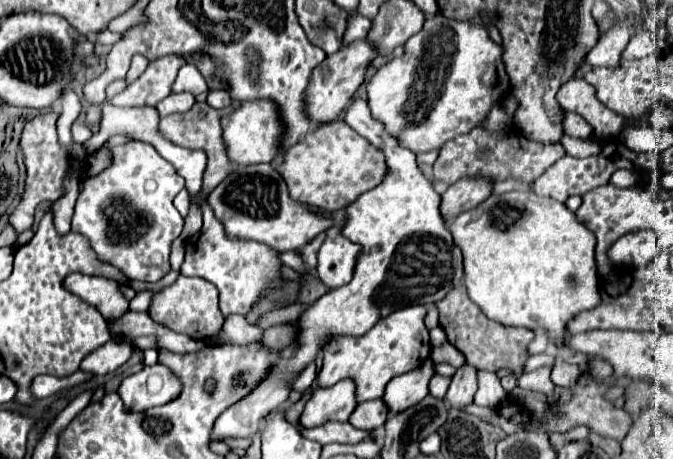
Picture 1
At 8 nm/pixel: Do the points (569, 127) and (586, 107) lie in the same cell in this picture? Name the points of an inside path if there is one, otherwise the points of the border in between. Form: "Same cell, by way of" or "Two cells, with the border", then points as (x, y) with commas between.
Two cells, with the border (563, 110), (574, 111), (575, 113), (581, 115), (581, 117), (585, 119), (585, 121), (589, 123), (589, 125), (593, 128), (593, 136)

